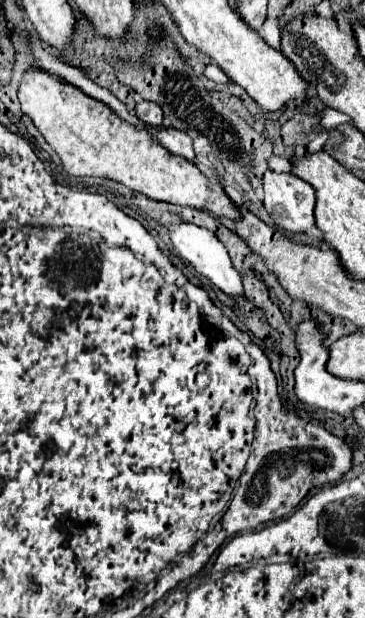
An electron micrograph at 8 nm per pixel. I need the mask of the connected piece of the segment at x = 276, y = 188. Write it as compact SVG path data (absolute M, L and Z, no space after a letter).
M266 171L262 177L264 207L276 225L290 233L304 233L314 225L314 189L292 173Z

